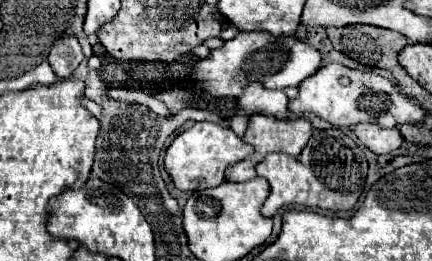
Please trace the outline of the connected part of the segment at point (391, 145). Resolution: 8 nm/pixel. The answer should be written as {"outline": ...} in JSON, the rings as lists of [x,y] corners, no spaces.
{"outline":[[[361,122],[361,124],[353,126],[353,132],[361,140],[361,144],[367,146],[375,154],[395,152],[403,142],[403,136],[399,134],[399,128],[381,128],[379,124]]]}

